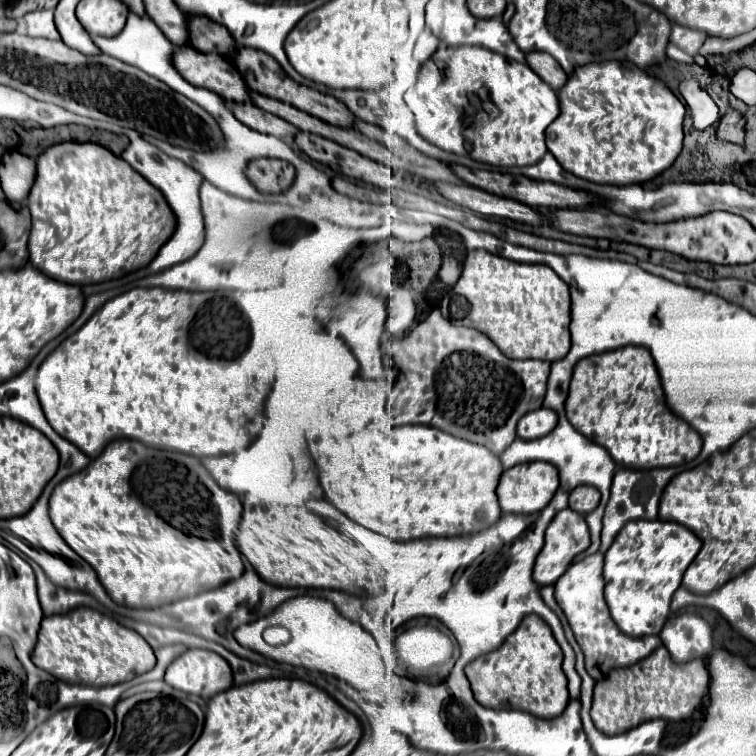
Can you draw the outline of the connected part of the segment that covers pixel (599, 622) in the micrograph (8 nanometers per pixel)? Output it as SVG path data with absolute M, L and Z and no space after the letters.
M600 552L586 556L584 560L572 564L554 584L554 588L556 588L554 596L574 630L576 642L580 644L580 648L586 656L586 670L594 680L606 676L612 668L632 666L638 660L644 660L650 652L654 652L654 648L658 648L662 644L658 636L630 638L618 630L618 626L614 624L614 620L608 612L608 604L604 600L602 564L604 564L604 556Z

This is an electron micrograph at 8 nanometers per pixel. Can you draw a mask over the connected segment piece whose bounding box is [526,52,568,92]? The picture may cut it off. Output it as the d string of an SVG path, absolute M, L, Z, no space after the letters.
M530 52L526 54L526 62L528 66L546 82L550 84L556 92L566 84L568 76L562 70L562 66L554 60L554 56L550 56L548 52Z

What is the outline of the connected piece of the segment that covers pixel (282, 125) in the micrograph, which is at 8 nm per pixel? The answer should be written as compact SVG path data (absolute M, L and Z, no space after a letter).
M228 102L228 106L232 108L234 116L238 120L242 120L246 126L250 126L252 130L258 130L258 132L264 132L270 136L278 136L282 140L292 140L292 136L298 134L298 130L290 122L286 122L274 114L262 112L262 108L258 108L258 106L234 104L234 102Z

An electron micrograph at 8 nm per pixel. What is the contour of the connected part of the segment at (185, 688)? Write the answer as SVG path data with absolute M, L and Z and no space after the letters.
M194 648L168 666L164 680L176 690L208 700L232 686L232 670L216 652Z

